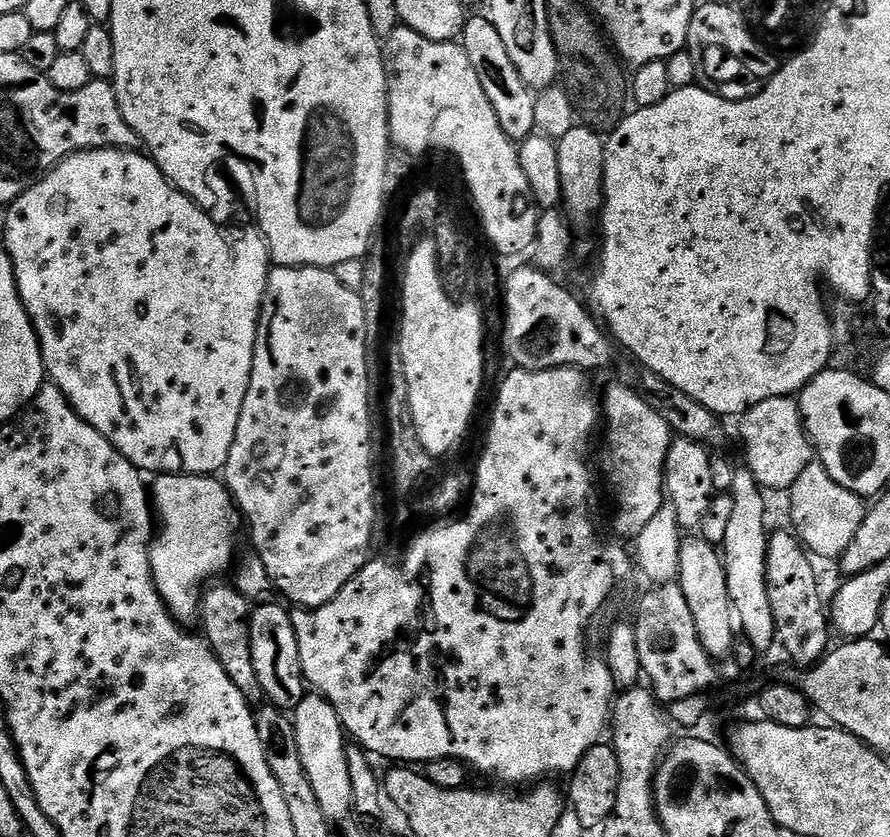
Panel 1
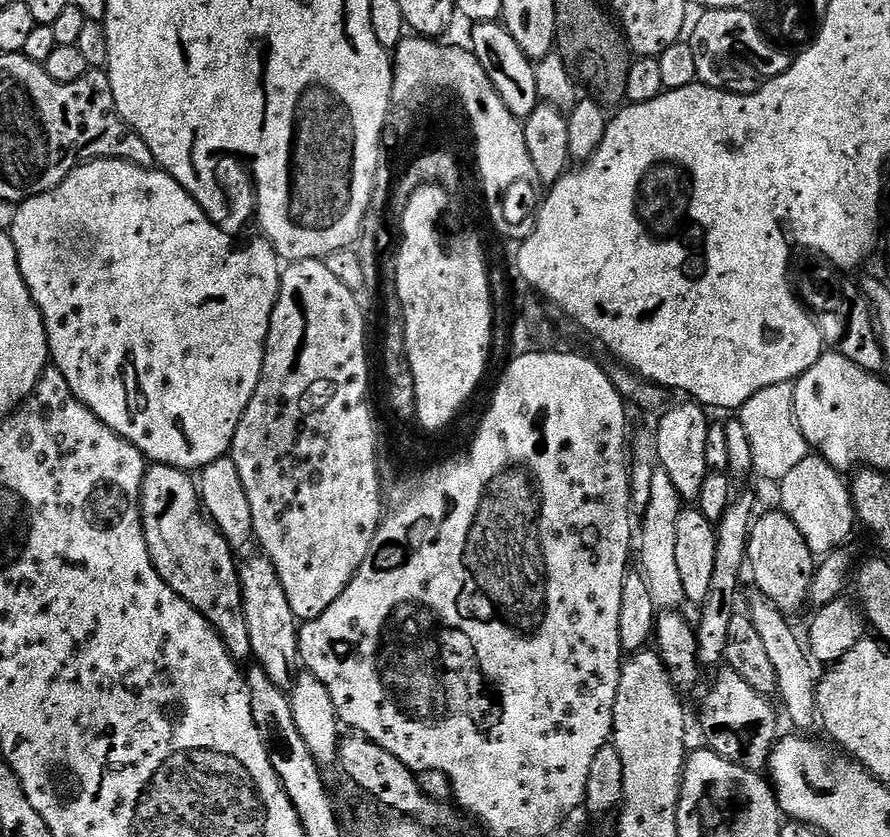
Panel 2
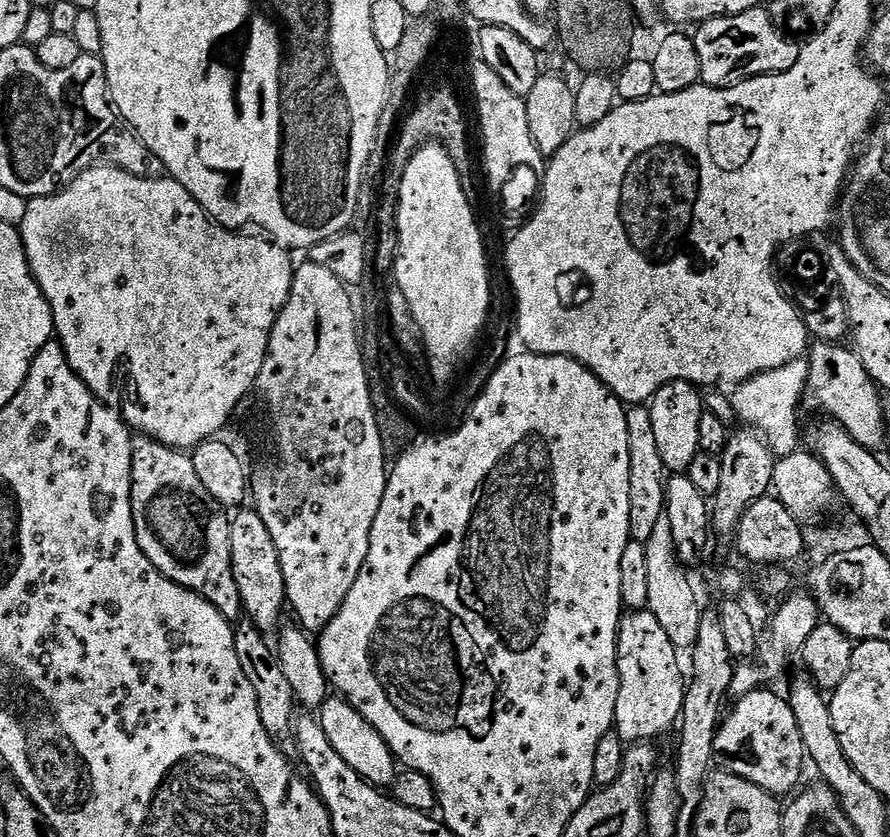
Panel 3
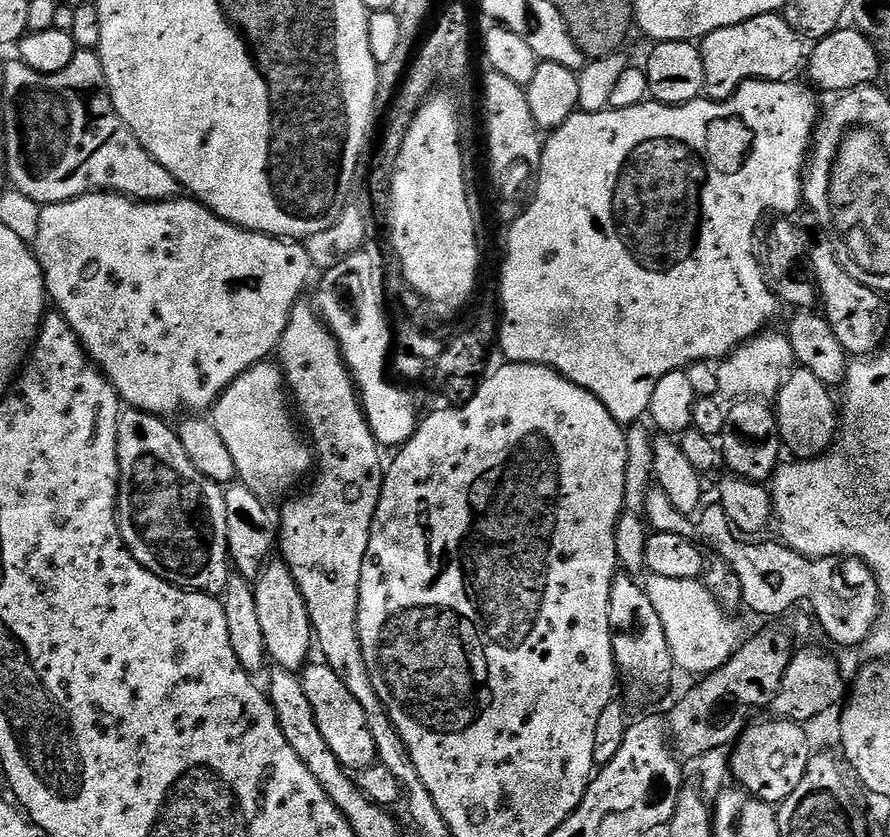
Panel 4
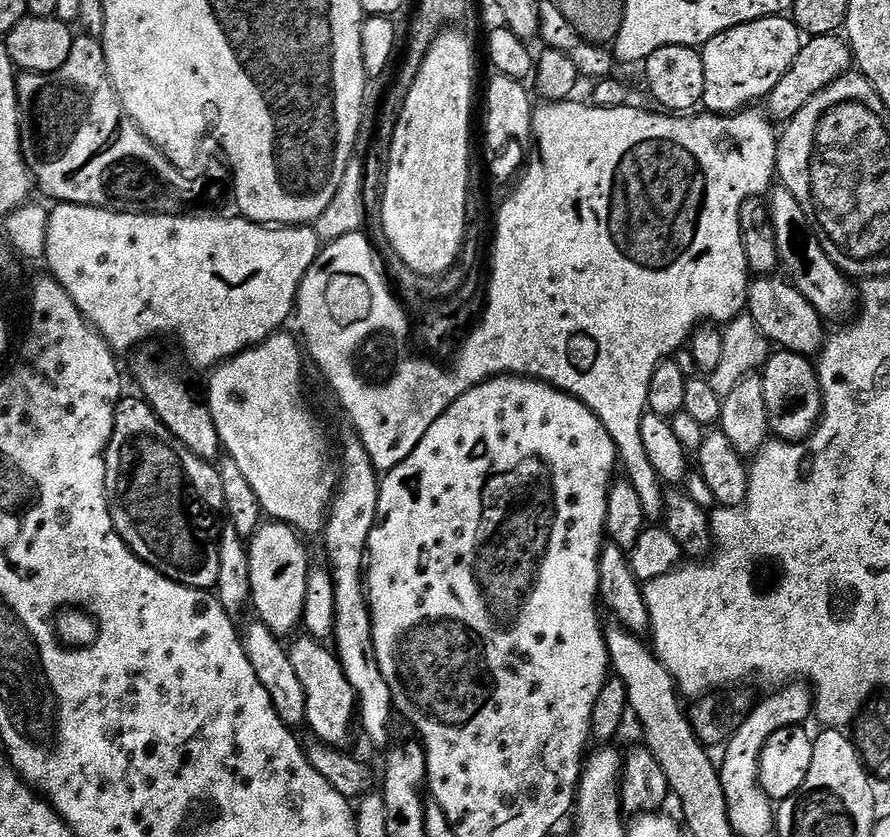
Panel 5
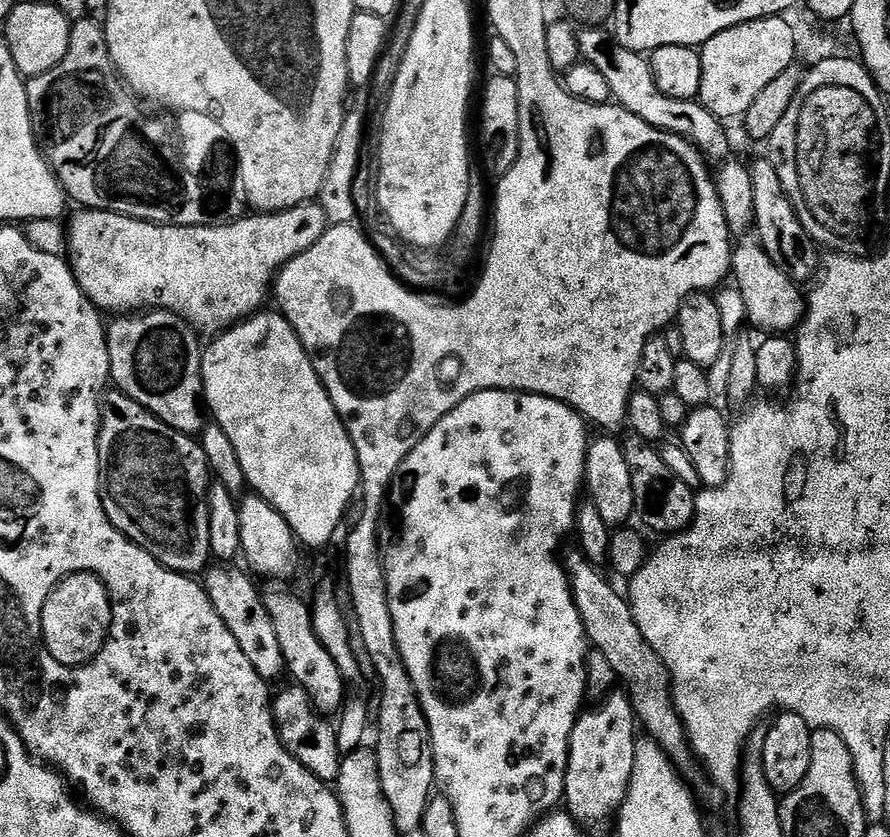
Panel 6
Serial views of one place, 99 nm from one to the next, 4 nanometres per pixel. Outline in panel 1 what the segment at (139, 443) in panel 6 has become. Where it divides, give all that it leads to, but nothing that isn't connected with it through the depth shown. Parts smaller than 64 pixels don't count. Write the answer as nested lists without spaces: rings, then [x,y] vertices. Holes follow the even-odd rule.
[[[224,582],[213,583],[203,593],[198,613],[199,619],[201,621],[204,619],[202,635],[208,641],[218,662],[222,662],[222,668],[226,670],[226,674],[230,674],[230,680],[234,682],[234,686],[242,690],[249,704],[263,705],[265,703],[264,691],[258,682],[258,670],[254,670],[254,654],[251,653],[253,605],[231,583],[220,583]]]

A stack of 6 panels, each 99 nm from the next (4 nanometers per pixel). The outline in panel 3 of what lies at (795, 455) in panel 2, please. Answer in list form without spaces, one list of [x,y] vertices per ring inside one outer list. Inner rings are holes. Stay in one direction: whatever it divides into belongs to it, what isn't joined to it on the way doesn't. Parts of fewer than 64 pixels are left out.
[[[805,357],[780,366],[777,370],[764,371],[733,389],[731,399],[737,419],[759,432],[775,457],[792,455],[800,446],[801,429],[798,430],[798,408],[806,391],[809,364]]]

